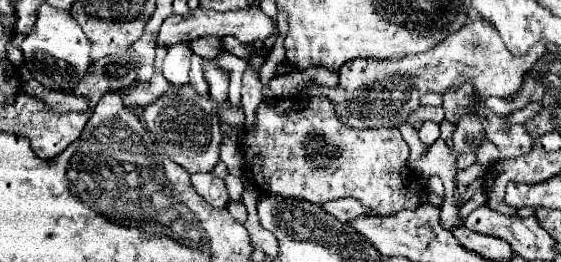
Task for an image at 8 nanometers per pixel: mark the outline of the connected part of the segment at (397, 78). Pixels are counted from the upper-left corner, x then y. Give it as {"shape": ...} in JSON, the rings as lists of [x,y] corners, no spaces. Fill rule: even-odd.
{"shape":[[[483,20],[469,22],[461,30],[447,34],[437,46],[431,50],[405,56],[401,60],[353,60],[345,62],[339,70],[339,84],[335,88],[315,86],[307,88],[301,98],[329,98],[335,104],[337,118],[345,120],[349,128],[397,128],[399,122],[407,122],[409,112],[413,108],[405,106],[411,100],[413,88],[421,96],[423,92],[445,94],[449,88],[459,88],[463,82],[473,80],[473,90],[481,98],[489,96],[509,96],[515,94],[529,68],[543,56],[545,46],[537,44],[529,50],[529,54],[515,58],[503,46],[497,30]],[[481,38],[483,44],[473,44]]]}

